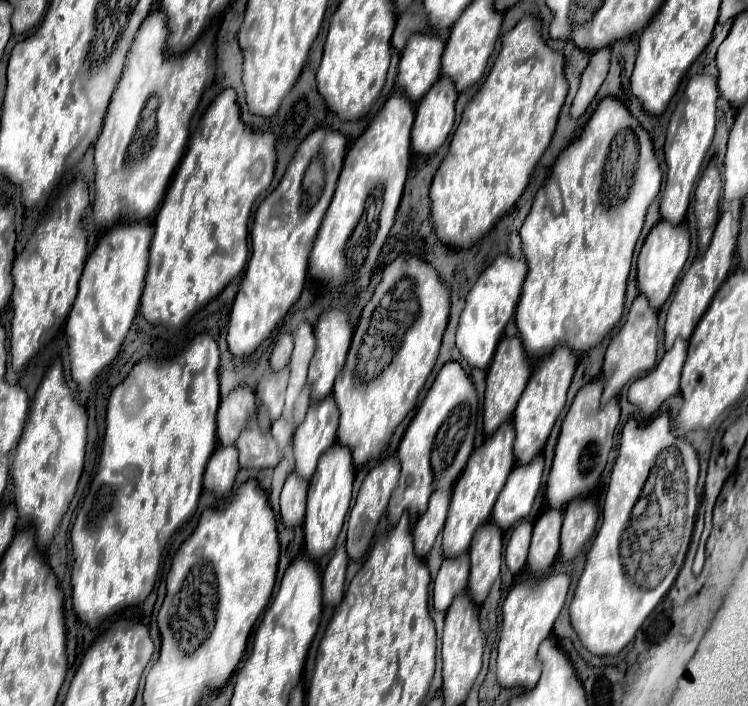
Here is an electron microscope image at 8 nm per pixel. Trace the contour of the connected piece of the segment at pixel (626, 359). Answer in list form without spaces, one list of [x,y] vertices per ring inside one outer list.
[[[640,294],[626,318],[626,324],[620,328],[620,332],[612,338],[608,350],[606,350],[606,358],[604,358],[604,394],[602,394],[602,404],[606,404],[610,398],[618,396],[618,392],[622,390],[622,386],[626,382],[630,382],[634,376],[652,370],[652,366],[656,364],[656,332],[658,332],[658,324],[656,324],[656,310],[650,308],[648,300],[644,294]]]

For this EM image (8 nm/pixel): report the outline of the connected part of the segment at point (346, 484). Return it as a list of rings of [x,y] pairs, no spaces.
[[[334,444],[330,450],[326,450],[318,462],[318,468],[310,480],[308,488],[308,508],[306,508],[306,518],[304,518],[304,538],[306,538],[306,552],[312,560],[322,558],[328,554],[336,538],[344,526],[348,508],[350,508],[350,498],[352,498],[352,482],[354,482],[354,464],[350,450],[346,446]]]

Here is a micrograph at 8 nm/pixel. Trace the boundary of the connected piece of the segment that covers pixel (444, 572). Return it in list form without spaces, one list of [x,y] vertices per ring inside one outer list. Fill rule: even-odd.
[[[468,554],[446,558],[434,580],[434,608],[446,612],[456,594],[466,592],[468,586]]]

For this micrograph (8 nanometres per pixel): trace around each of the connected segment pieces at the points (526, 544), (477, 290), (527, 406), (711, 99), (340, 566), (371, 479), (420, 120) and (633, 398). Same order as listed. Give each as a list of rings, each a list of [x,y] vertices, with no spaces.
[[[522,522],[514,528],[512,538],[506,546],[506,564],[508,564],[510,572],[518,574],[524,568],[528,548],[530,548],[530,538],[532,538],[532,524],[530,522]]]
[[[500,254],[476,280],[474,288],[466,296],[466,306],[460,314],[460,324],[456,332],[456,346],[460,354],[472,368],[488,368],[492,362],[492,354],[504,334],[508,320],[514,316],[522,282],[526,278],[526,262],[524,258],[512,258],[508,254]]]
[[[558,346],[552,352],[552,356],[548,356],[532,372],[530,382],[514,410],[514,428],[516,428],[514,456],[518,464],[528,464],[534,456],[538,456],[544,450],[544,444],[554,428],[554,422],[566,404],[566,392],[576,370],[576,362],[578,362],[578,356],[572,350],[568,350],[568,346]]]
[[[696,74],[690,78],[684,94],[680,96],[676,110],[668,124],[664,154],[666,154],[666,188],[662,192],[660,200],[660,216],[672,224],[680,224],[686,216],[688,204],[690,204],[690,192],[694,186],[694,180],[700,174],[704,156],[712,144],[714,130],[716,130],[716,100],[718,100],[718,84],[716,78],[710,74]]]
[[[336,548],[332,560],[328,562],[324,578],[322,578],[322,592],[324,592],[324,604],[326,606],[338,606],[342,602],[346,566],[348,566],[346,550]]]
[[[390,456],[390,458],[382,460],[380,464],[376,464],[368,472],[368,476],[366,476],[362,488],[360,488],[360,494],[356,498],[356,504],[354,504],[352,512],[350,512],[350,520],[348,520],[346,550],[348,550],[350,560],[360,560],[368,552],[370,542],[372,542],[372,536],[374,536],[374,530],[378,526],[378,520],[386,512],[386,506],[388,506],[388,500],[390,500],[392,490],[398,486],[398,478],[400,478],[400,462],[398,462],[396,456]]]
[[[442,76],[430,88],[430,92],[420,100],[420,104],[416,108],[416,122],[414,122],[414,128],[412,128],[412,150],[414,152],[418,152],[422,156],[428,156],[428,154],[434,154],[446,142],[446,138],[448,138],[448,134],[450,134],[450,130],[454,126],[456,98],[458,98],[458,92],[452,86],[452,80]]]
[[[678,338],[652,372],[630,384],[628,400],[640,408],[644,418],[650,418],[662,406],[664,400],[678,394],[680,372],[686,360],[686,350],[688,344],[680,342]]]

